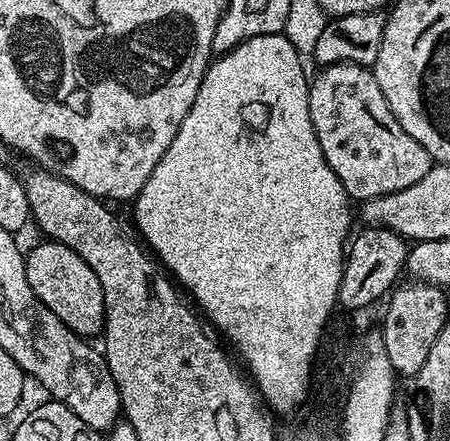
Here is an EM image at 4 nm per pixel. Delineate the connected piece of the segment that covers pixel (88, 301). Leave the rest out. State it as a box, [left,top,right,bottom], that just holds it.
[25,240,106,336]

